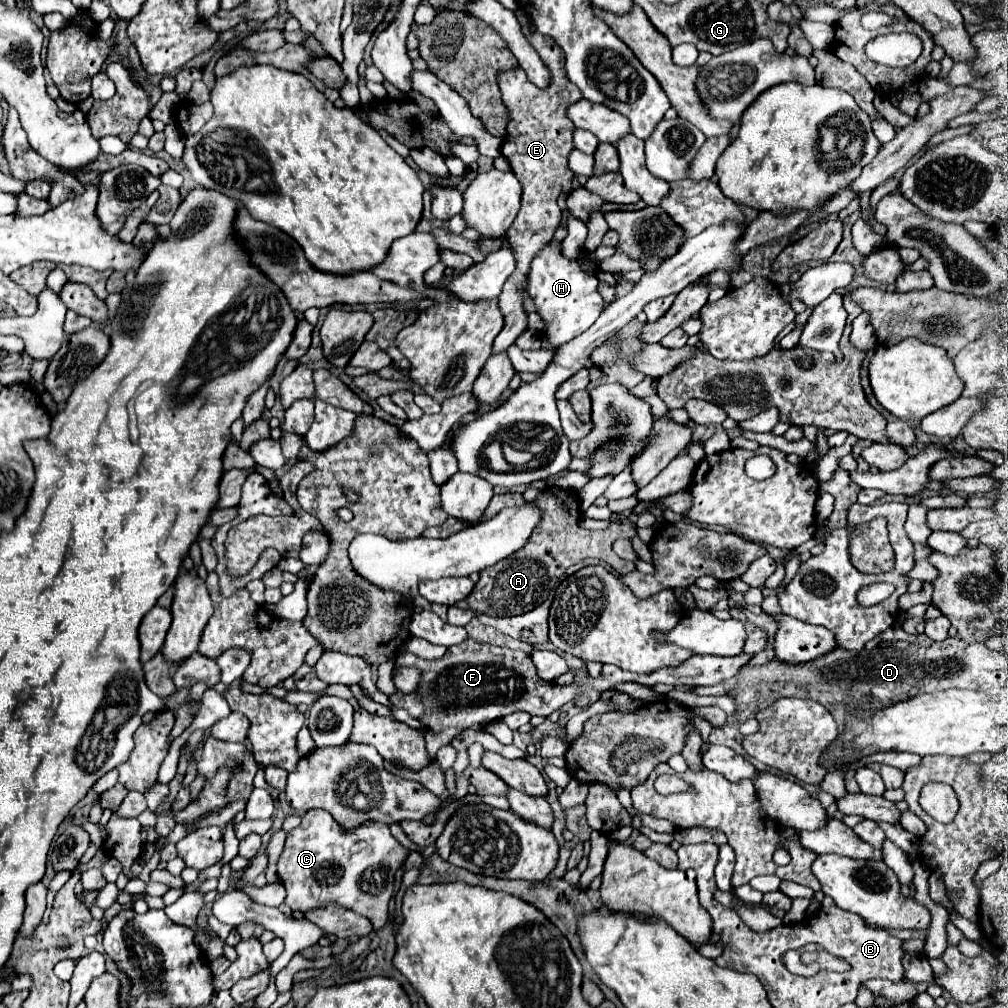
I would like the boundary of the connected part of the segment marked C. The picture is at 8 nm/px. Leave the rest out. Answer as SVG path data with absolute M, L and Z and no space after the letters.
M321 809L307 811L303 821L285 841L285 849L277 863L277 875L287 897L285 905L293 911L321 909L331 903L351 909L367 917L375 929L383 927L389 915L389 901L393 895L395 873L407 859L405 849L389 831L385 823L373 823L357 829L343 829L337 821Z

